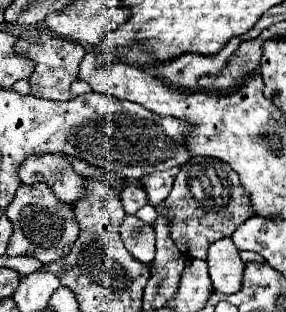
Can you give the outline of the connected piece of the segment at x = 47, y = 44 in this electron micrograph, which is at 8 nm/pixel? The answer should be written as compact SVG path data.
M26 29L18 35L16 43L16 55L26 55L26 59L34 59L36 67L34 73L28 77L30 83L30 93L44 97L44 99L58 99L58 101L68 101L72 99L70 95L70 83L78 75L78 65L86 53L86 49L74 41L66 41L62 37L50 35L46 29Z

